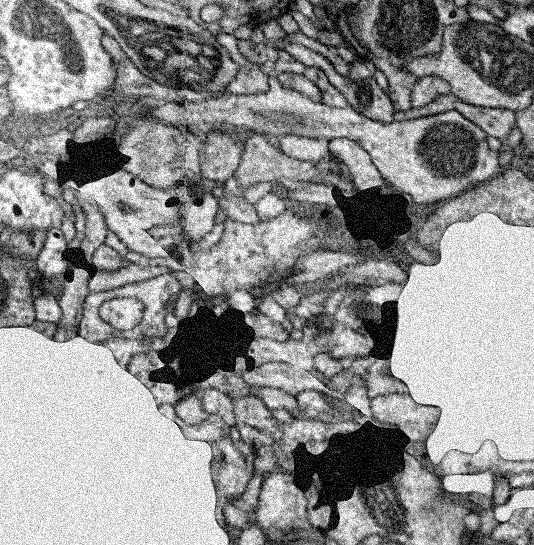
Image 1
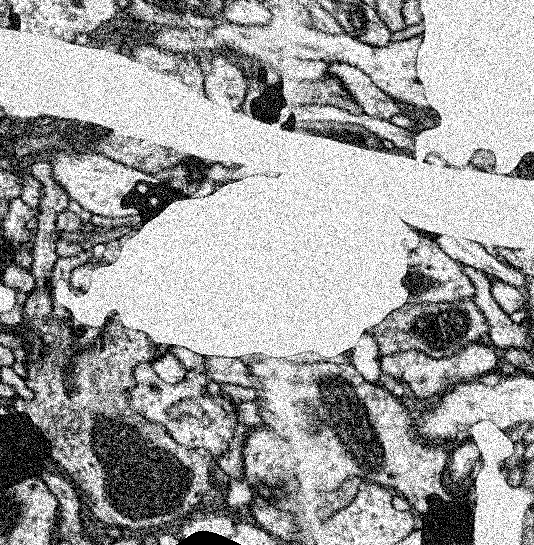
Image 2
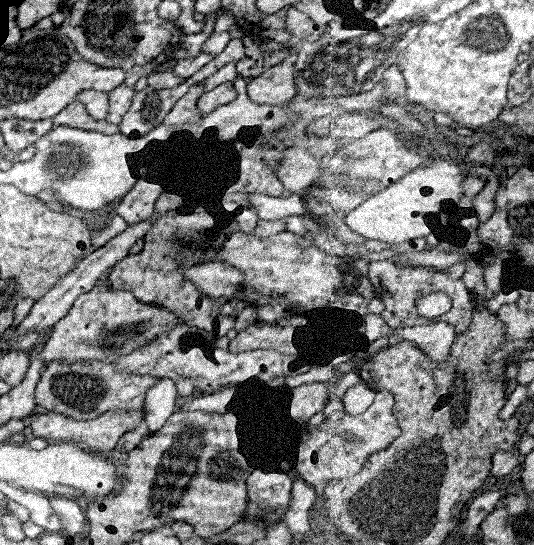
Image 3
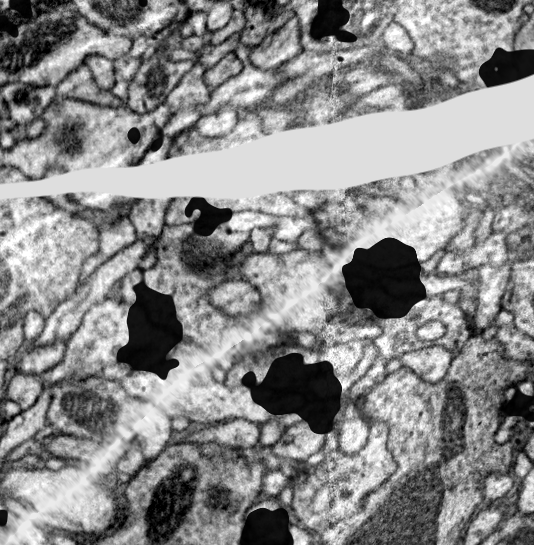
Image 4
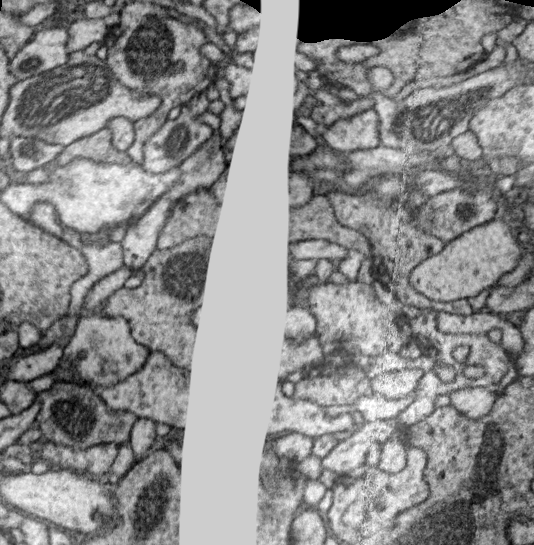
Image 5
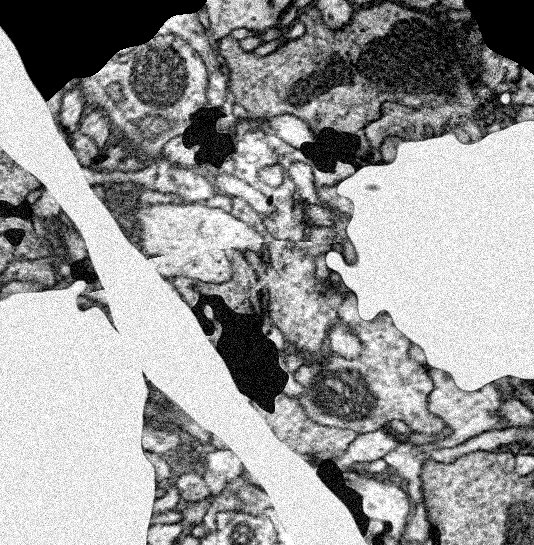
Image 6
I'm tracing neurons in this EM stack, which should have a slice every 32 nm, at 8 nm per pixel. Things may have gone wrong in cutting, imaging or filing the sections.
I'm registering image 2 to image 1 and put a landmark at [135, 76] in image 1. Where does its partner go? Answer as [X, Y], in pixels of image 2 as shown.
[137, 4]

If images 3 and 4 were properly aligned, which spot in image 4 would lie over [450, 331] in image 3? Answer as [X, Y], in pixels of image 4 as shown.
[444, 355]

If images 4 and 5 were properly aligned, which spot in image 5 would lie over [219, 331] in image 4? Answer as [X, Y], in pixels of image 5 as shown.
[188, 348]

